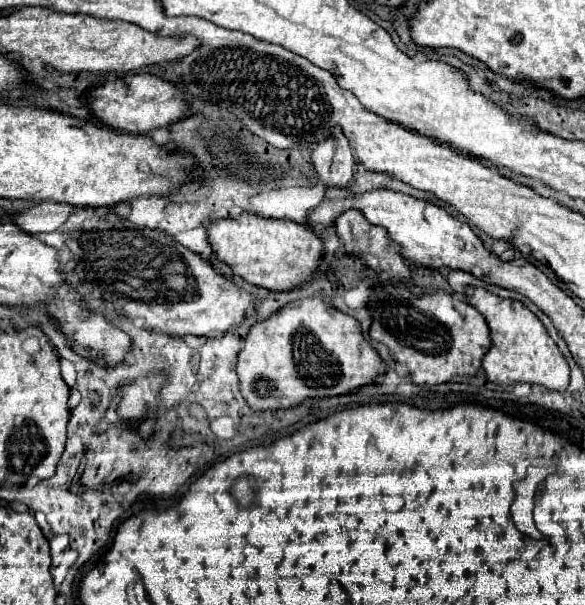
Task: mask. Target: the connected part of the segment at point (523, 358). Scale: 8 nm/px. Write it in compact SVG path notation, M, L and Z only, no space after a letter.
M469 289L465 299L487 319L491 329L491 349L483 359L487 379L497 385L541 385L549 391L565 391L569 385L569 365L543 323L519 301L501 299L485 289Z

